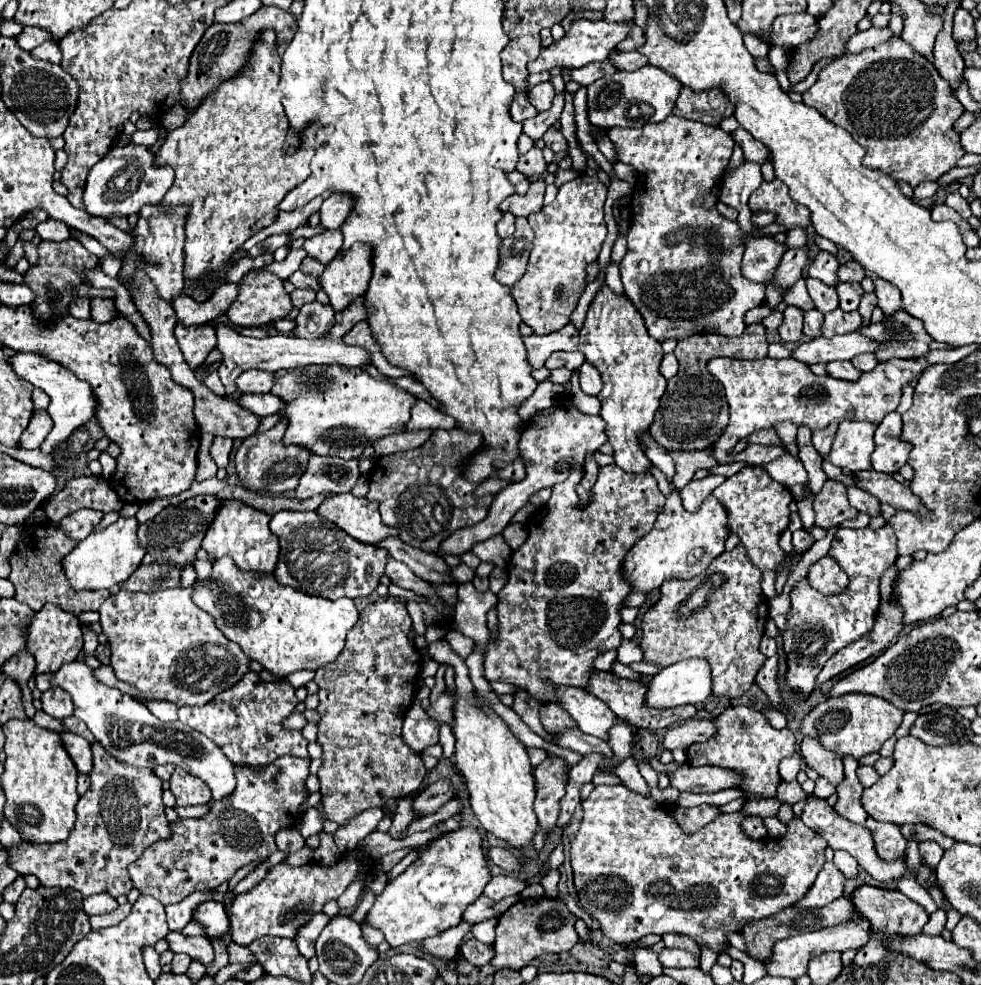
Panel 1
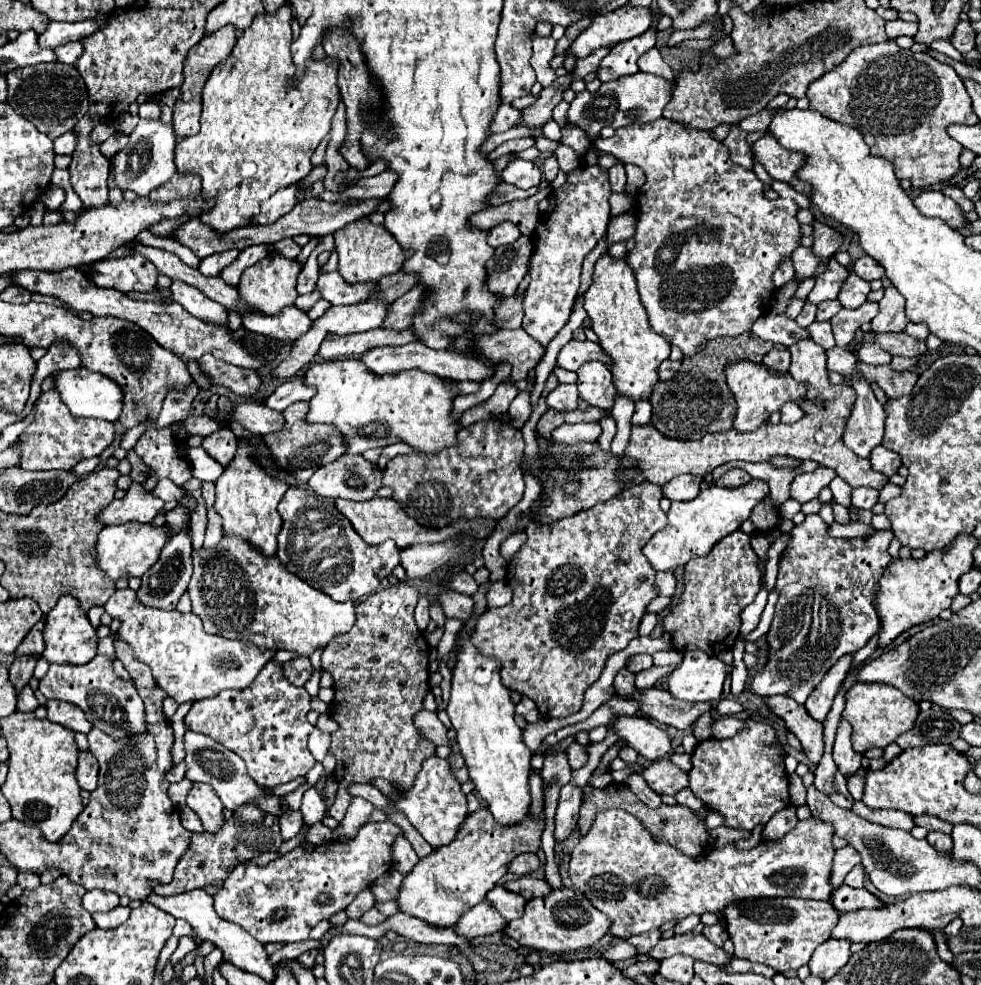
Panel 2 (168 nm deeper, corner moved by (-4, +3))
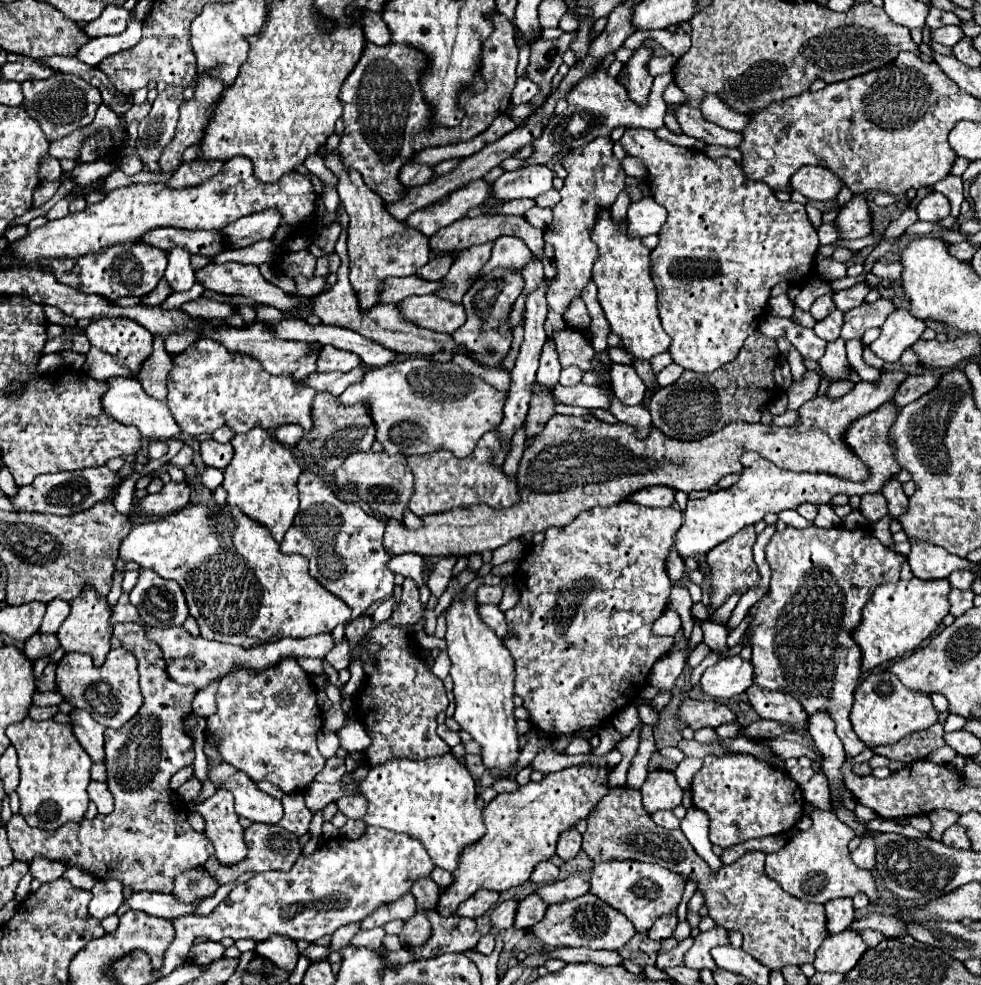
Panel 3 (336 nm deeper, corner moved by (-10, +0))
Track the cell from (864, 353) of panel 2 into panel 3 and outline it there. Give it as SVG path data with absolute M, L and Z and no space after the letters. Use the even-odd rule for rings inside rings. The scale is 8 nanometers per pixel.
M896 308L880 328L880 336L870 344L870 350L884 362L898 362L902 352L920 338L926 324L914 318L908 310Z

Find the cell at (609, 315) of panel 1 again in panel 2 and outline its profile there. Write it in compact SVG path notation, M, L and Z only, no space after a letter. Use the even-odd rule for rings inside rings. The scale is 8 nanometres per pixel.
M604 253L594 267L594 281L584 295L584 309L592 319L592 331L600 337L602 349L614 359L612 375L618 395L628 395L632 401L648 399L650 389L658 383L658 365L668 359L670 345L664 337L652 331L646 309L636 289L636 277L626 259L614 259Z

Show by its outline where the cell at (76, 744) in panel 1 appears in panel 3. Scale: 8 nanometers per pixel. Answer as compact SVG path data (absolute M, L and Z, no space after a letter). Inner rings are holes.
M92 780L90 786L88 786L88 794L90 794L90 800L98 806L100 814L110 814L112 812L114 802L112 802L112 794L110 794L106 782Z

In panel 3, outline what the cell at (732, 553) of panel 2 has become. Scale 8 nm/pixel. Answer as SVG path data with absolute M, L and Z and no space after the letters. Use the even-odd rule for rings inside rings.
M754 526L742 528L736 536L728 538L724 544L718 544L716 548L712 548L712 552L706 554L706 566L708 566L708 578L712 582L712 590L710 590L710 604L714 608L722 606L732 594L736 592L748 592L750 588L756 588L760 582L760 574L758 568L754 564L754 554L752 554L752 546L756 544L756 532Z

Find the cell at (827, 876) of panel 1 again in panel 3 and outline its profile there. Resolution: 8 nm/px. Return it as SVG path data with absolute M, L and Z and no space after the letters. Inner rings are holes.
M864 836L864 840L860 842L860 846L858 846L854 852L850 852L852 862L854 862L858 868L866 868L866 870L872 870L874 864L876 864L874 854L876 854L874 842L872 842L868 836Z

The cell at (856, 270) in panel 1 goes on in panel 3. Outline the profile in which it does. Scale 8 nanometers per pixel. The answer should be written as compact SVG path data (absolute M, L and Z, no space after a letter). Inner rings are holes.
M876 262L872 268L872 274L888 280L900 280L900 272L902 272L900 262Z

